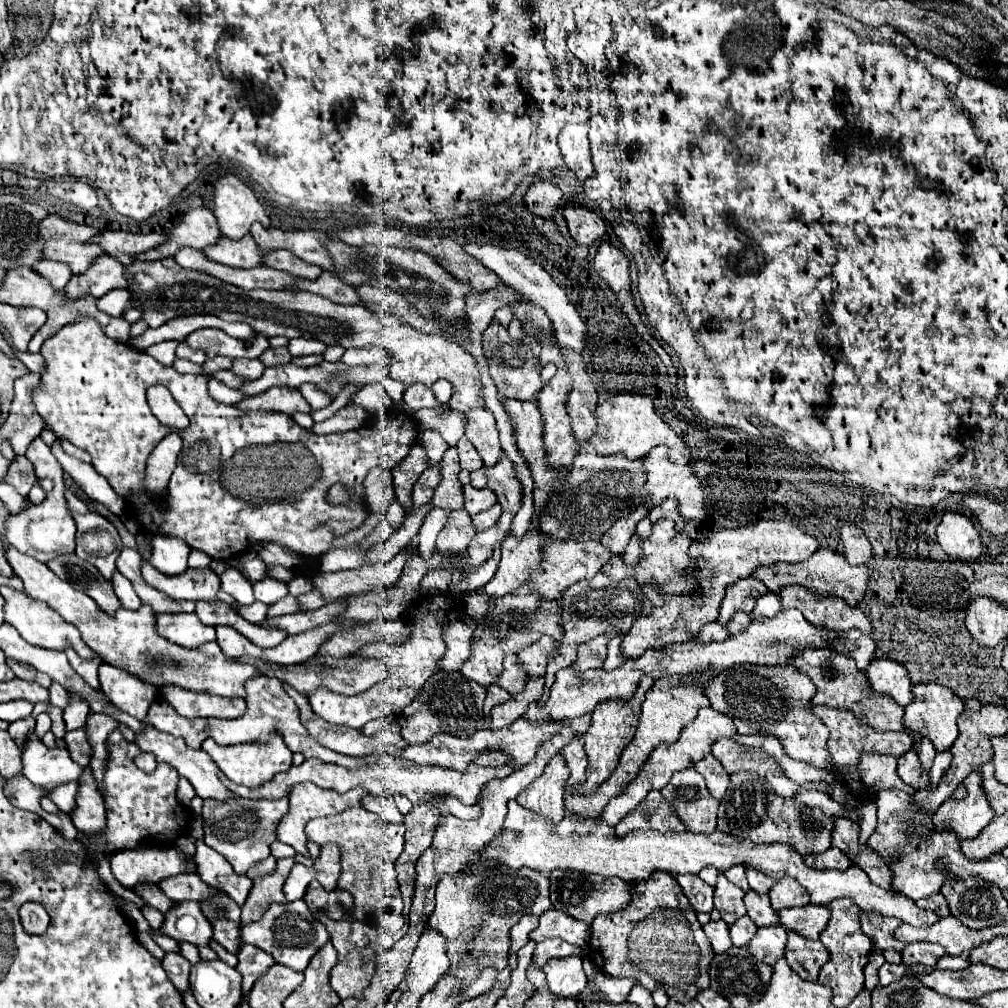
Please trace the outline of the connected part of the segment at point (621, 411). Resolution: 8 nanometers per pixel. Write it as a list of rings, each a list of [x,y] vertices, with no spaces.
[[[632,392],[616,394],[616,396],[608,398],[604,404],[598,406],[596,418],[598,418],[598,432],[592,436],[590,444],[602,456],[624,452],[626,458],[636,460],[636,458],[644,458],[654,446],[664,444],[670,450],[670,458],[676,464],[690,464],[692,462],[690,450],[686,448],[682,438],[656,414],[654,402],[652,402],[650,396],[632,394]]]

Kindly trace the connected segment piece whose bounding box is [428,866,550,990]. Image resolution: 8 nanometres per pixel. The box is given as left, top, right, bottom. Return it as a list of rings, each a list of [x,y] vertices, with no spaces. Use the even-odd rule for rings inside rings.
[[[466,866],[456,876],[444,876],[436,890],[436,908],[428,918],[428,928],[444,934],[450,968],[446,974],[460,978],[460,990],[470,986],[480,970],[492,966],[498,972],[504,970],[508,962],[510,936],[508,930],[520,920],[524,914],[544,914],[550,910],[548,896],[548,878],[532,868],[512,870],[508,866],[482,866],[472,868],[470,876],[466,876]],[[454,954],[468,954],[470,958],[454,958]]]

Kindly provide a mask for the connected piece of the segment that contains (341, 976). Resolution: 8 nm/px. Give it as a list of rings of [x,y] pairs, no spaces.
[[[322,914],[320,920],[326,924],[326,928],[330,932],[330,942],[334,944],[334,948],[338,952],[338,962],[330,972],[330,986],[334,988],[334,992],[340,998],[352,996],[352,998],[360,1000],[376,972],[376,952],[374,952],[376,930],[362,922],[338,922],[326,914]]]

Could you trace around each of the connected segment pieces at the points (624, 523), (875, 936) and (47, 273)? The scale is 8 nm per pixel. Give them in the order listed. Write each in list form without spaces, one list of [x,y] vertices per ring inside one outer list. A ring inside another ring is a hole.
[[[638,508],[638,510],[632,512],[630,516],[620,518],[618,522],[614,522],[612,528],[604,534],[602,544],[604,544],[612,554],[616,554],[616,556],[622,554],[624,548],[626,548],[626,544],[628,544],[628,540],[630,540],[630,536],[632,536],[634,530],[636,530],[636,524],[638,524],[646,514],[648,514],[646,508]]]
[[[862,912],[860,922],[862,922],[864,934],[874,942],[876,948],[880,948],[880,950],[884,950],[884,948],[902,950],[906,946],[906,942],[898,942],[894,938],[894,930],[900,926],[898,918],[884,918],[882,914],[864,914]]]
[[[50,260],[34,262],[32,270],[38,272],[42,278],[46,278],[54,290],[62,290],[68,284],[68,278],[72,276],[72,272],[70,272],[70,268],[66,264],[50,262]]]

